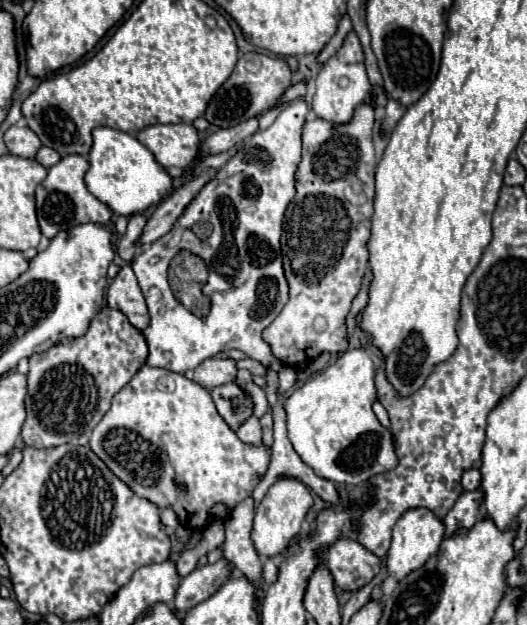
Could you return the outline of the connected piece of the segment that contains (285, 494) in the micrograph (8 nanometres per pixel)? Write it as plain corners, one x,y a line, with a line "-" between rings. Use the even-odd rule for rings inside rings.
278,479
266,493
266,497
262,499
262,503
258,505
256,517
254,517
254,529
252,529
252,543
258,555
262,557
278,557
286,551
288,543
298,535
300,525
306,517
306,511
312,505
312,495
310,489
296,481
296,479

